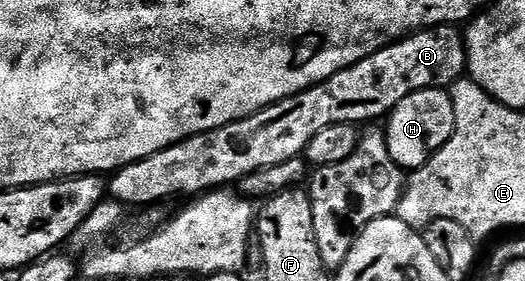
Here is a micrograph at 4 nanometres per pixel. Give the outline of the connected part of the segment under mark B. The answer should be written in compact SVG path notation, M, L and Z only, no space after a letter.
M448 24L423 28L332 74L332 78L313 84L311 88L284 98L256 114L211 132L190 136L148 158L125 164L109 177L109 195L123 206L154 206L166 202L162 200L169 196L194 198L237 185L248 174L280 162L299 159L305 153L308 142L312 142L312 134L324 130L324 126L362 126L377 121L374 120L377 116L382 118L391 113L406 96L425 88L449 89L451 84L463 79L466 71L463 33Z

